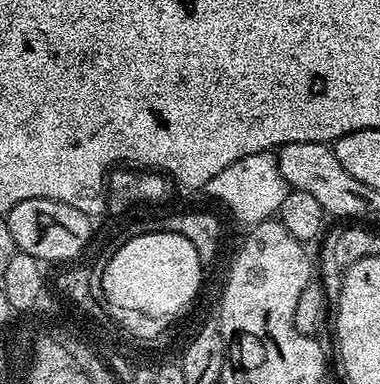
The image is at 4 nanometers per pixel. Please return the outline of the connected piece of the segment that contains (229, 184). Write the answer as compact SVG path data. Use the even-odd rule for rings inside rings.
M263 151L226 165L226 169L218 173L218 177L209 181L206 191L207 194L212 194L238 222L255 225L273 218L279 212L282 201L286 201L289 189L288 182L284 180L276 164L276 155L272 151Z

